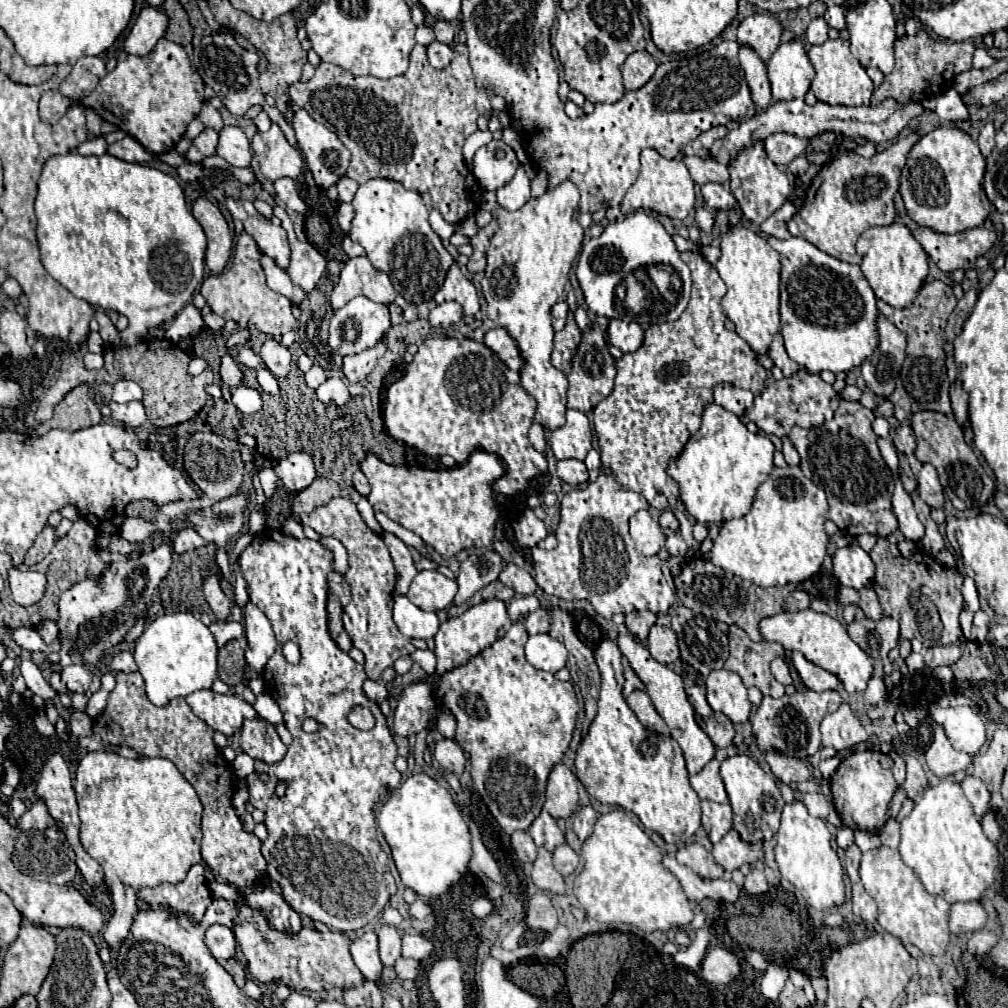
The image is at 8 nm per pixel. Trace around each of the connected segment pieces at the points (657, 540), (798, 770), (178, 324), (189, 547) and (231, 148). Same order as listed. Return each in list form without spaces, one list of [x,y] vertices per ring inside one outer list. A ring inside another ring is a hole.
[[[637,511],[629,519],[629,533],[643,555],[657,555],[665,545],[665,533],[649,511]]]
[[[769,749],[765,753],[765,761],[769,763],[775,777],[779,777],[783,783],[803,783],[809,779],[809,769],[801,759],[783,755],[781,751]]]
[[[187,305],[169,325],[169,329],[165,331],[165,339],[179,343],[179,339],[193,339],[199,335],[199,331],[205,327],[199,309],[195,309],[193,305]]]
[[[189,529],[189,531],[185,531],[185,533],[181,533],[177,537],[177,541],[175,541],[175,553],[183,555],[185,551],[195,551],[195,549],[199,549],[203,545],[205,545],[205,541],[195,531]]]
[[[223,127],[219,133],[217,155],[223,157],[233,167],[251,167],[251,143],[239,127]]]

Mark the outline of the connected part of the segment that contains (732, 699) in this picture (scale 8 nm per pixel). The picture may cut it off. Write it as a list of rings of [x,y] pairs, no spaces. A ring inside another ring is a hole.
[[[719,669],[707,677],[707,701],[713,711],[725,713],[733,723],[745,723],[751,713],[747,689],[737,673]]]

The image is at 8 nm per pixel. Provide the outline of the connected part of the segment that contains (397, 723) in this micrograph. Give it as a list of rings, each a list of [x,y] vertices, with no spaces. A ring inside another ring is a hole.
[[[415,683],[401,693],[393,713],[393,733],[397,737],[417,735],[429,727],[429,709],[437,705],[433,690],[426,683]]]

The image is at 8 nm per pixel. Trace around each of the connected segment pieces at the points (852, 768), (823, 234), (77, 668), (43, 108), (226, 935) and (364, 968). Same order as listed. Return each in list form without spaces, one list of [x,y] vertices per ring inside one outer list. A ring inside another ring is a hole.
[[[853,751],[849,757],[841,761],[837,771],[831,775],[831,795],[835,803],[835,811],[841,821],[853,831],[869,831],[877,833],[879,827],[885,825],[891,799],[897,791],[897,783],[891,773],[893,759],[881,751]]]
[[[915,131],[909,137],[899,139],[889,149],[877,151],[871,159],[847,151],[839,159],[825,163],[817,177],[811,181],[803,207],[787,223],[789,233],[813,243],[839,261],[859,265],[861,257],[855,253],[859,235],[869,227],[895,221],[893,195],[899,189],[899,175],[905,165],[905,155],[917,143],[917,139],[919,133]]]
[[[69,665],[61,669],[61,681],[71,693],[87,693],[91,683],[91,671],[87,665]]]
[[[51,89],[51,91],[45,91],[41,95],[41,101],[39,101],[39,117],[49,123],[49,125],[55,125],[65,113],[67,109],[77,103],[77,99],[71,99],[71,97],[65,97],[61,95],[57,89]]]
[[[211,925],[207,931],[205,931],[205,943],[211,951],[211,955],[217,959],[217,961],[227,961],[235,955],[235,937],[233,937],[233,931],[229,927],[223,927],[223,925]]]
[[[363,933],[351,943],[351,955],[355,965],[365,977],[371,977],[375,983],[381,985],[383,965],[379,959],[379,939],[375,933]]]

